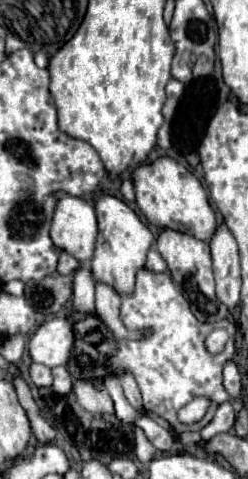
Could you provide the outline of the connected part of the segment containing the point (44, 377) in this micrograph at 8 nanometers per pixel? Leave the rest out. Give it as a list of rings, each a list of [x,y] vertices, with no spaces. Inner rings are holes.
[[[31,363],[29,375],[31,375],[33,385],[37,385],[37,387],[47,387],[47,385],[51,385],[51,381],[53,381],[53,379],[51,379],[51,369],[45,367],[45,365],[39,365],[39,363]]]

